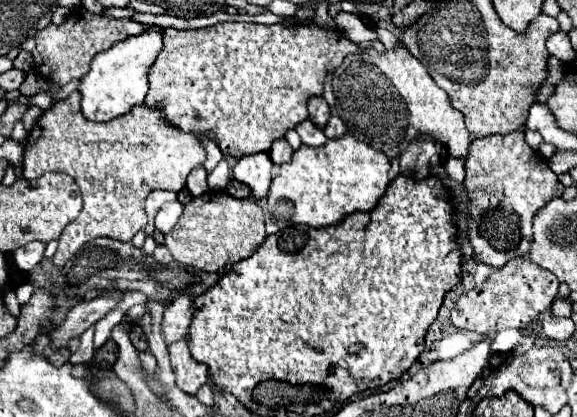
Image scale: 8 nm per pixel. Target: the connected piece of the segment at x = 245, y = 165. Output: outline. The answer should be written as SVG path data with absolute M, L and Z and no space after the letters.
M266 153L260 155L246 155L234 165L234 177L250 187L252 199L260 201L266 197L270 183L272 183L272 161Z

